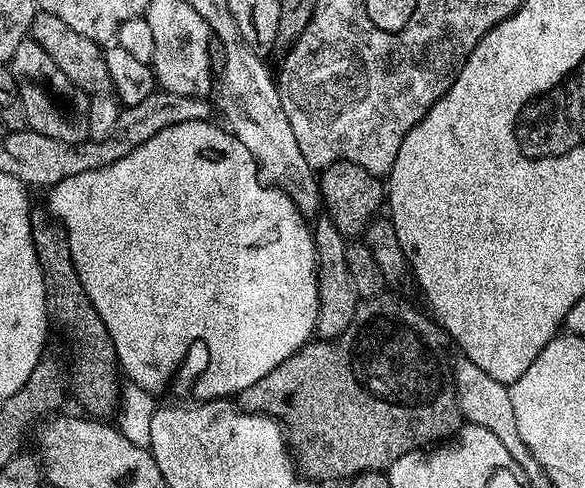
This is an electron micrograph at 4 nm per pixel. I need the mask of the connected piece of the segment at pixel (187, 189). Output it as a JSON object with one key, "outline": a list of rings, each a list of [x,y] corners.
{"outline":[[[207,118],[168,125],[166,129],[156,133],[156,137],[144,141],[144,145],[132,149],[128,157],[120,157],[120,161],[112,161],[112,165],[104,165],[100,169],[64,177],[64,181],[48,191],[48,210],[66,233],[76,273],[80,273],[80,285],[84,285],[88,301],[92,301],[96,313],[100,313],[106,334],[112,337],[118,365],[125,378],[145,391],[159,393],[169,385],[178,366],[186,363],[188,349],[193,343],[200,341],[208,345],[208,361],[201,368],[202,376],[194,383],[193,398],[198,401],[236,397],[244,389],[248,389],[248,385],[256,385],[260,377],[272,373],[272,369],[276,369],[284,360],[311,342],[318,325],[319,266],[311,224],[295,209],[294,202],[280,188],[264,181],[258,162],[254,160],[252,153],[248,153],[248,149],[244,149],[244,145],[240,145],[236,136],[225,126],[217,127],[212,122]]]}

